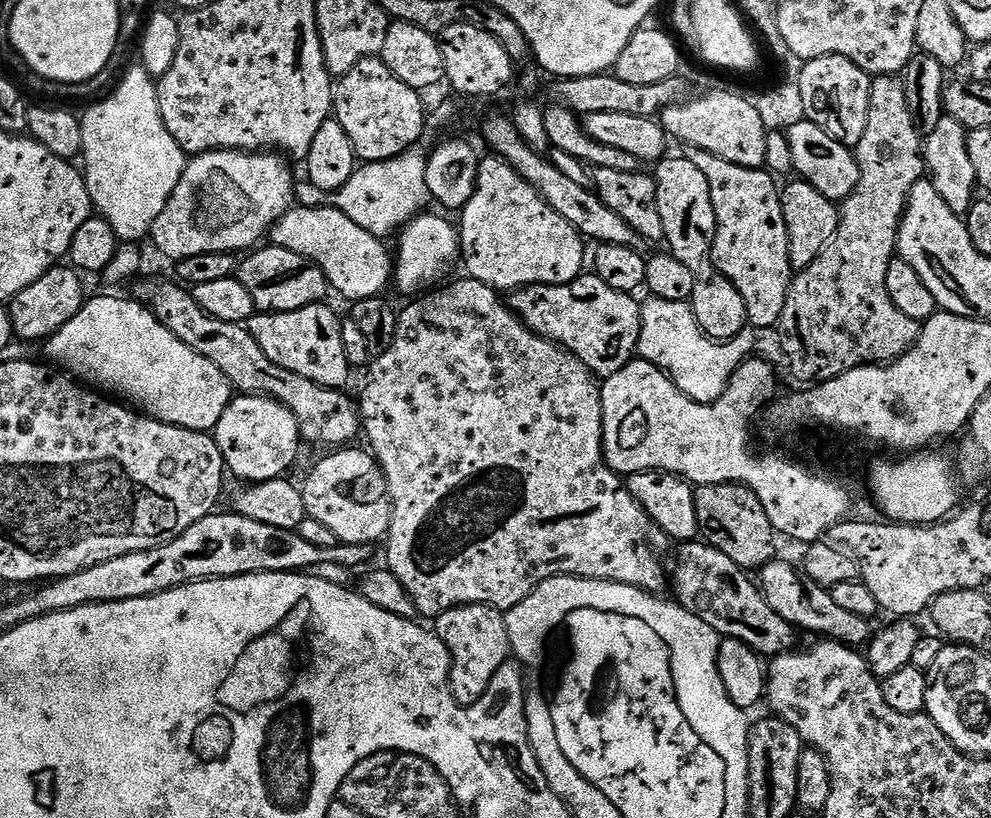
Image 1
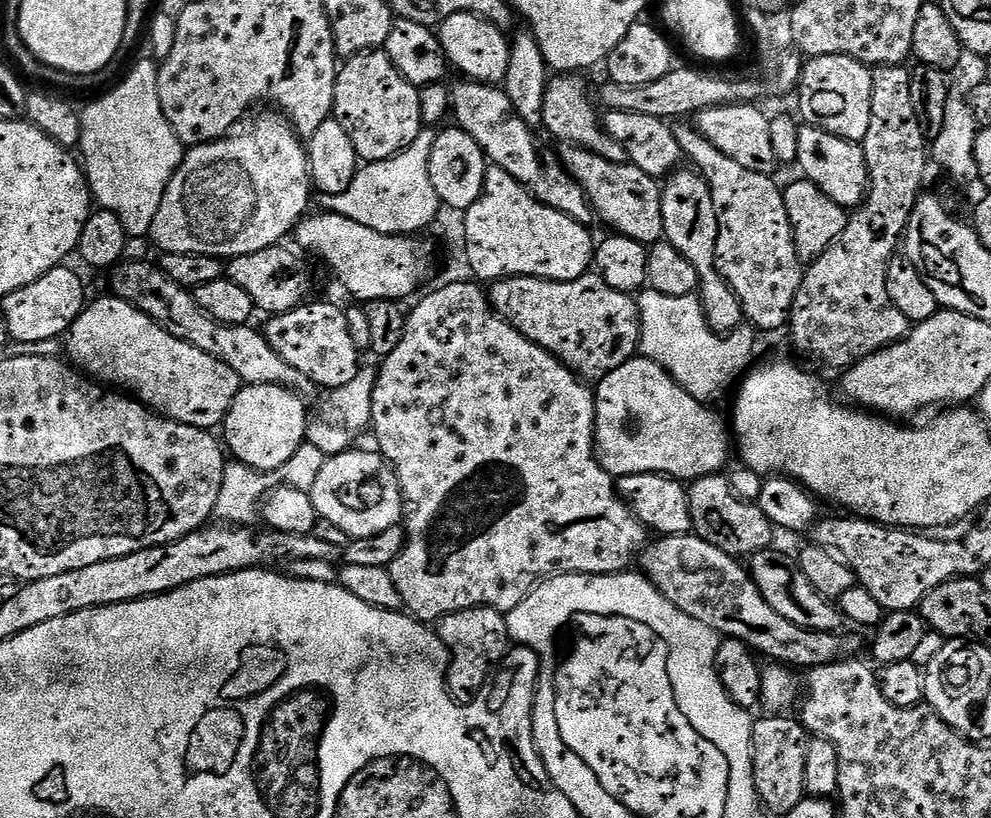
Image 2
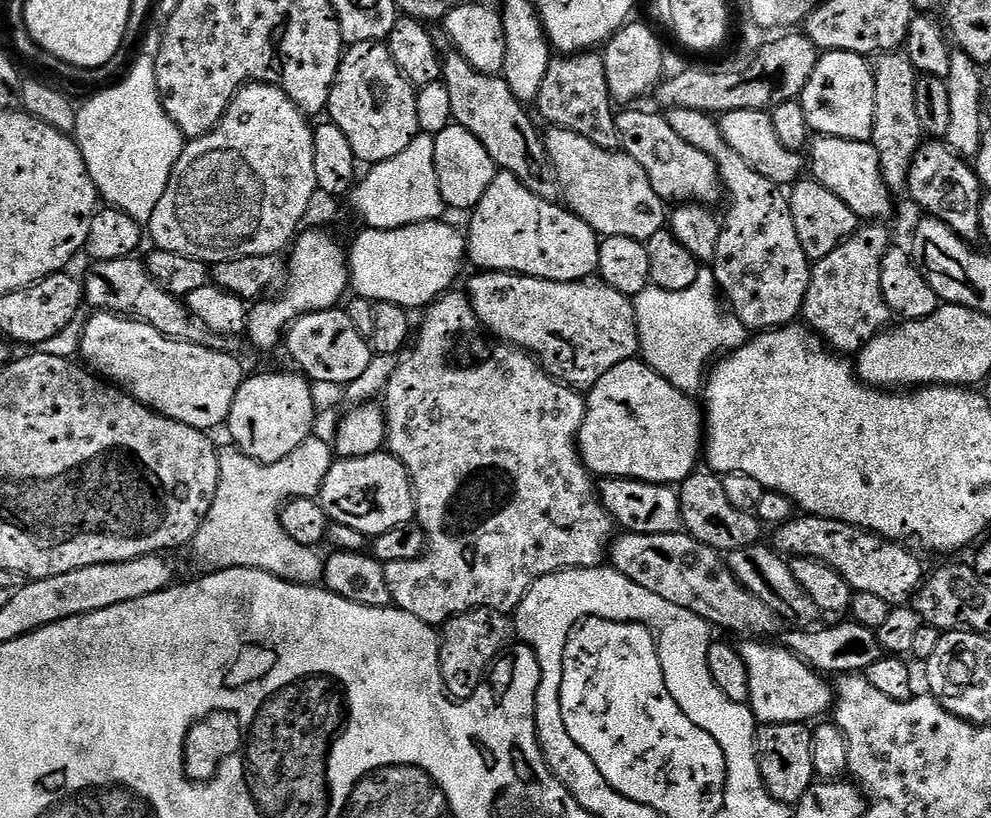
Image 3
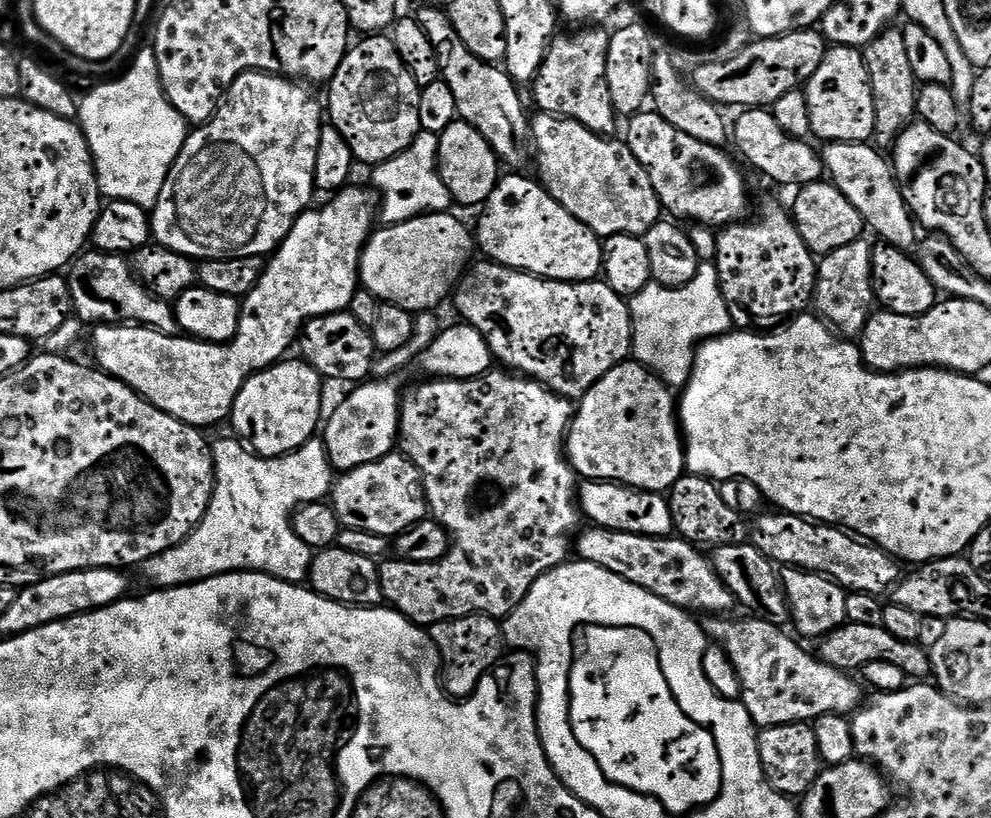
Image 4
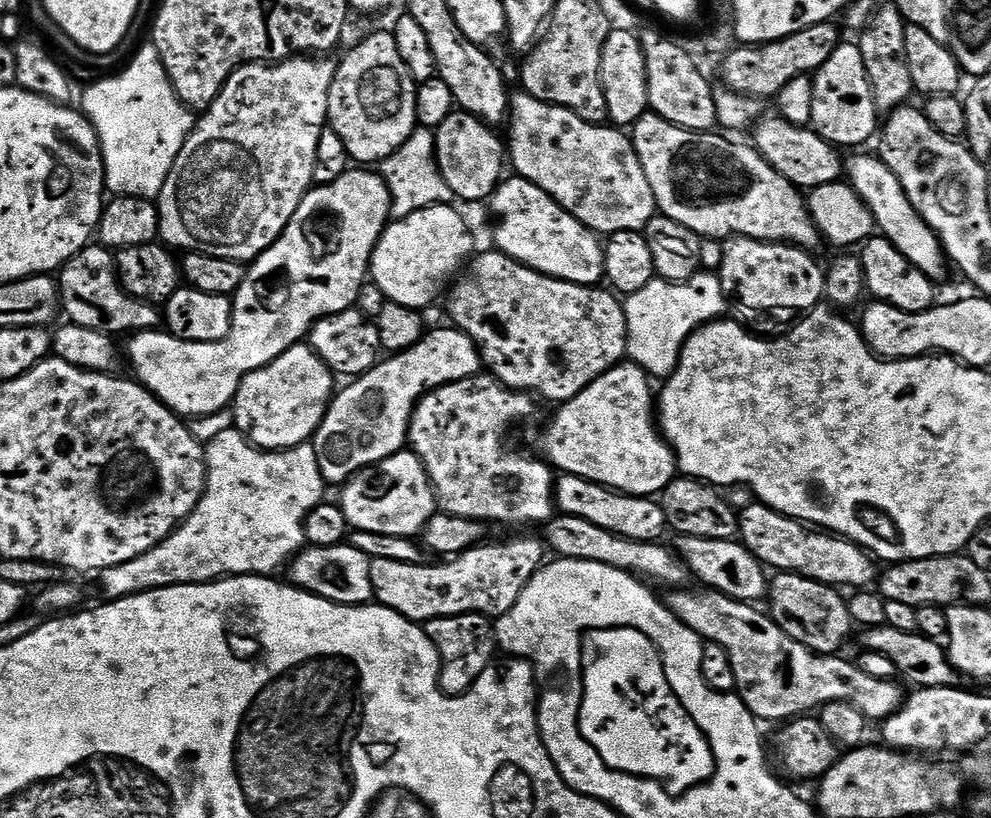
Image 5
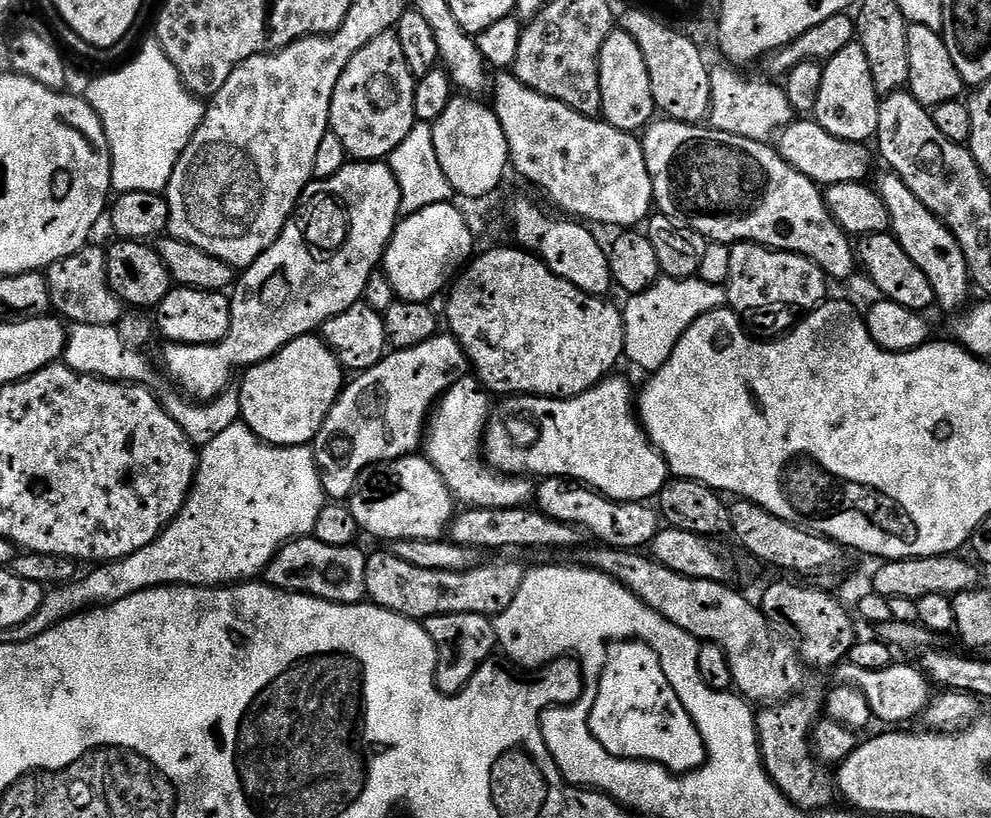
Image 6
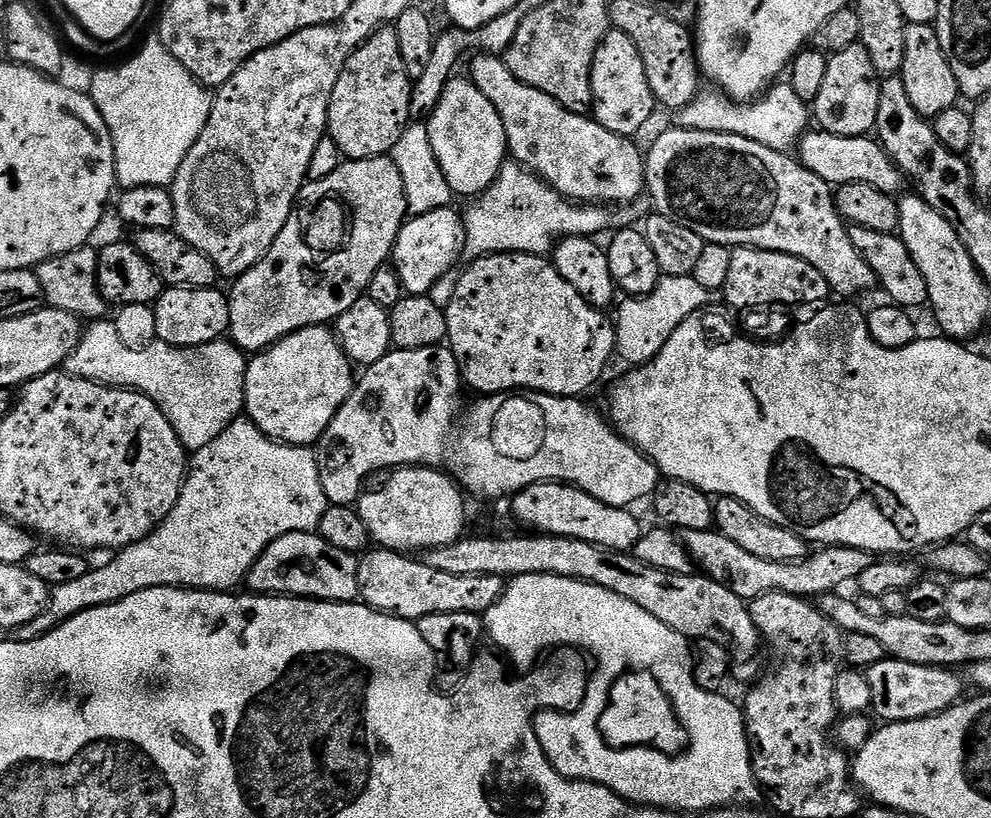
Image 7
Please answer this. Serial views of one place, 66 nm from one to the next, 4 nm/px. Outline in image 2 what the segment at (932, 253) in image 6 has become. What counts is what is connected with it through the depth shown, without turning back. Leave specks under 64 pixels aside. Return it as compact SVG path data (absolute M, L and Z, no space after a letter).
M804 126L801 127L798 134L796 164L798 168L804 171L801 172L803 179L809 180L814 186L818 186L818 190L822 190L822 194L826 194L826 198L834 198L834 202L838 202L838 206L842 206L845 210L855 210L863 204L868 191L868 167L866 166L863 147L859 143L832 136L820 128Z

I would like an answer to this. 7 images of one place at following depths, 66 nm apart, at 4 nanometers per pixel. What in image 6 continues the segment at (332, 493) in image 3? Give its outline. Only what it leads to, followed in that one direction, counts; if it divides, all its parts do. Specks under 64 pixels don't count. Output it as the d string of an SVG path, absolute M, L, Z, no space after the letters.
M423 454L399 456L396 460L375 465L374 471L364 472L356 483L350 497L350 507L354 518L365 533L377 536L380 540L438 540L449 531L454 515L452 492L444 479Z

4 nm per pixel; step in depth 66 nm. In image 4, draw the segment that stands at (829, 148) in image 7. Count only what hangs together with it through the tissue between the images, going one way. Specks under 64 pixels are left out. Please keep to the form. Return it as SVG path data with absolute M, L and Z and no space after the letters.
M750 108L739 113L734 120L734 144L740 147L740 152L761 172L769 176L776 184L796 184L803 186L812 184L825 175L824 161L819 151L811 148L808 140L795 140L787 136L774 122L771 111L767 108Z

